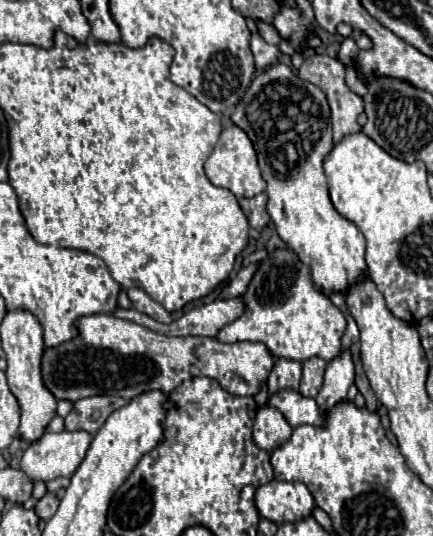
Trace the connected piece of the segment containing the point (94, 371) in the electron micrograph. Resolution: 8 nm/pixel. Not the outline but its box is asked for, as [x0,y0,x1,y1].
[42,315,276,401]

